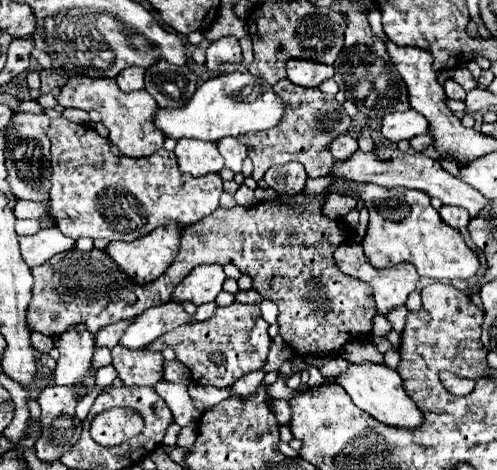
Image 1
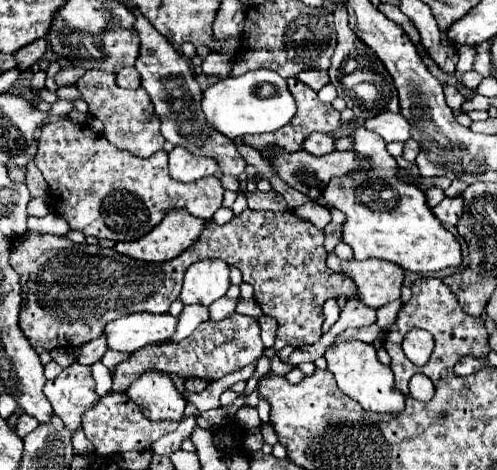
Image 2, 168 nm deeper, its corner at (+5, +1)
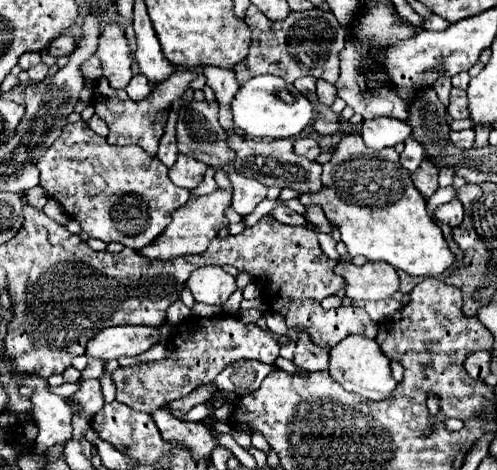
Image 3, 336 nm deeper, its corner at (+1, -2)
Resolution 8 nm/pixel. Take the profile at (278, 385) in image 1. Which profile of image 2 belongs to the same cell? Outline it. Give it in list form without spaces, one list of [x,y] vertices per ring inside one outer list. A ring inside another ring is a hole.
[[[243,406],[236,412],[235,417],[241,423],[240,425],[247,430],[260,426],[260,419],[256,408]]]

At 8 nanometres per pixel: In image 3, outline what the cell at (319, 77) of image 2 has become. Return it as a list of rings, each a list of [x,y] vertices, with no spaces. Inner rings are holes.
[[[319,80],[319,82],[317,82],[317,98],[319,98],[319,102],[321,102],[321,104],[325,104],[325,106],[331,106],[331,104],[335,102],[335,98],[337,98],[335,86],[331,86],[329,82],[323,82],[323,80]]]

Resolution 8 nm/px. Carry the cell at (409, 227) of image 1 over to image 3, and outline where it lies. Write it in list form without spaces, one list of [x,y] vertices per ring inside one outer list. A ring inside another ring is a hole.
[[[359,134],[343,136],[329,162],[323,164],[323,188],[299,196],[305,206],[321,206],[327,220],[341,232],[349,256],[381,260],[407,272],[409,276],[437,276],[451,268],[453,254],[441,228],[427,216],[425,198],[411,182],[411,174],[401,166],[395,148],[371,150]]]

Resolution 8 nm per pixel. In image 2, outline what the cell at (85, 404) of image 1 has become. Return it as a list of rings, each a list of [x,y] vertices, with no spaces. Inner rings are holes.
[[[80,429],[73,434],[72,446],[74,451],[78,454],[90,454],[95,450],[93,444],[85,437],[83,429]]]

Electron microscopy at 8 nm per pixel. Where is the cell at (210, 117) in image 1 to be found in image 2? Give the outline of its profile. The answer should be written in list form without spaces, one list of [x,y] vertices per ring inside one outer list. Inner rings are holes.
[[[269,69],[247,71],[245,75],[217,81],[215,85],[203,91],[201,107],[207,121],[229,139],[237,139],[241,135],[277,131],[283,125],[287,125],[297,111],[295,101],[287,91],[285,79]]]

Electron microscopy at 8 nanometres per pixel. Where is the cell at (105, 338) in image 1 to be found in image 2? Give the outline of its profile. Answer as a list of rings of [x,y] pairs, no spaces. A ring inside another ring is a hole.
[[[101,335],[101,337],[93,339],[93,341],[87,341],[85,345],[75,347],[75,357],[77,357],[77,361],[83,363],[83,365],[93,365],[95,361],[101,359],[101,355],[103,355],[107,349],[109,349],[109,347],[107,347],[107,337]]]

